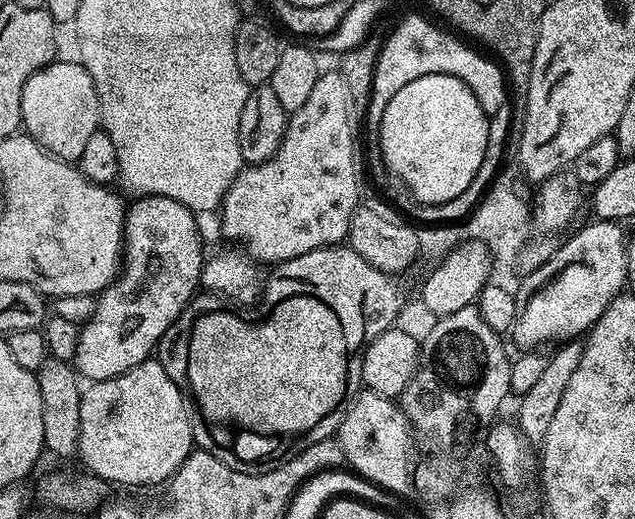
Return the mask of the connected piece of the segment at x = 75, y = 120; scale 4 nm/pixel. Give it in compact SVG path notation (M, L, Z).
M54 62L40 68L23 86L21 123L31 139L60 160L80 161L91 134L99 131L101 107L91 74L80 62Z

